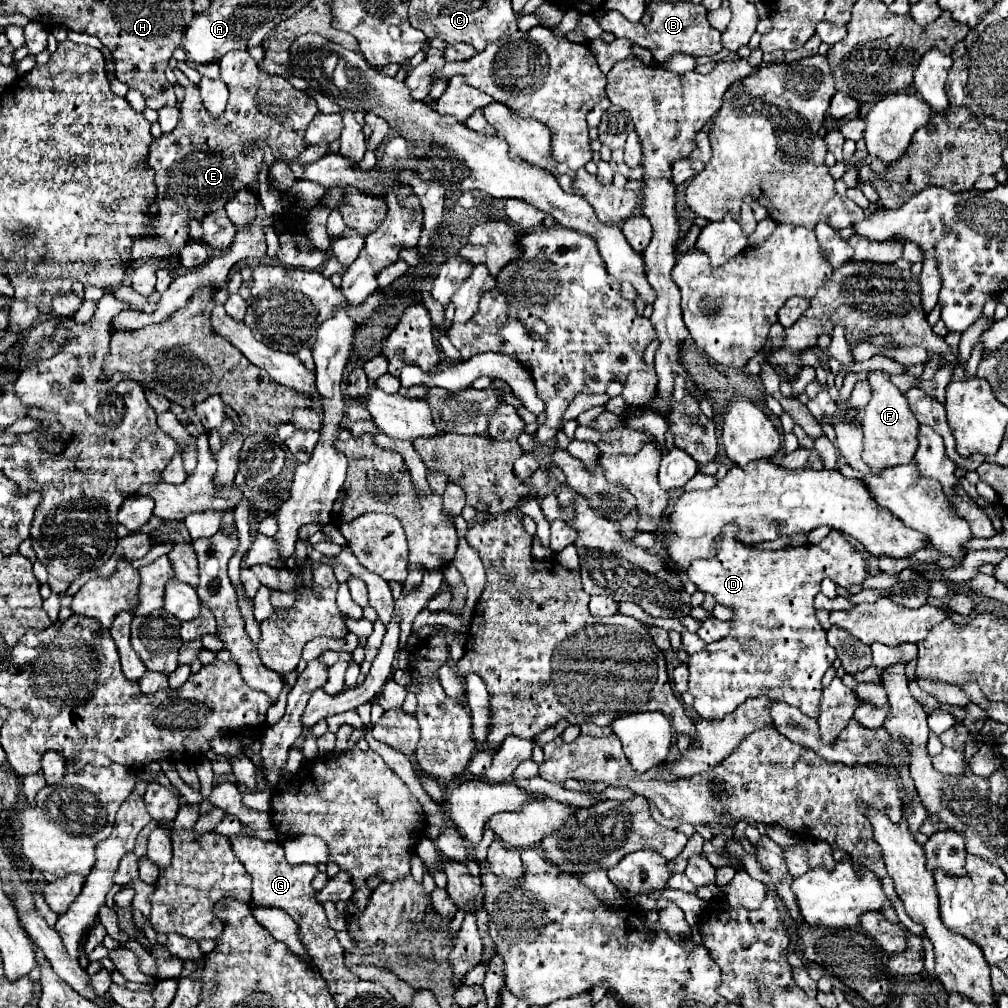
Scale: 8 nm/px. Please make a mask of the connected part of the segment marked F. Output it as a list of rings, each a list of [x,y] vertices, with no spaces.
[[[874,370],[868,374],[868,382],[872,388],[870,402],[860,414],[860,426],[864,432],[864,460],[868,466],[878,472],[888,466],[906,464],[914,458],[918,448],[918,420],[908,404],[908,398],[890,382],[890,374],[884,370]]]

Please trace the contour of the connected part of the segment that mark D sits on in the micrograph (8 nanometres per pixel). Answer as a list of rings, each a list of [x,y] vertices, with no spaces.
[[[724,528],[722,540],[710,558],[694,560],[687,575],[698,590],[710,593],[718,604],[734,610],[732,630],[726,638],[706,644],[700,652],[690,656],[690,694],[694,696],[694,708],[704,720],[722,720],[728,712],[734,712],[748,698],[766,696],[772,702],[786,702],[800,708],[806,716],[818,718],[818,706],[822,698],[822,676],[836,660],[834,648],[826,642],[826,630],[814,616],[812,600],[820,592],[820,582],[828,576],[838,586],[850,588],[862,584],[866,574],[866,562],[856,548],[852,548],[840,532],[830,532],[820,544],[806,544],[784,550],[752,550],[734,540],[736,528]]]

